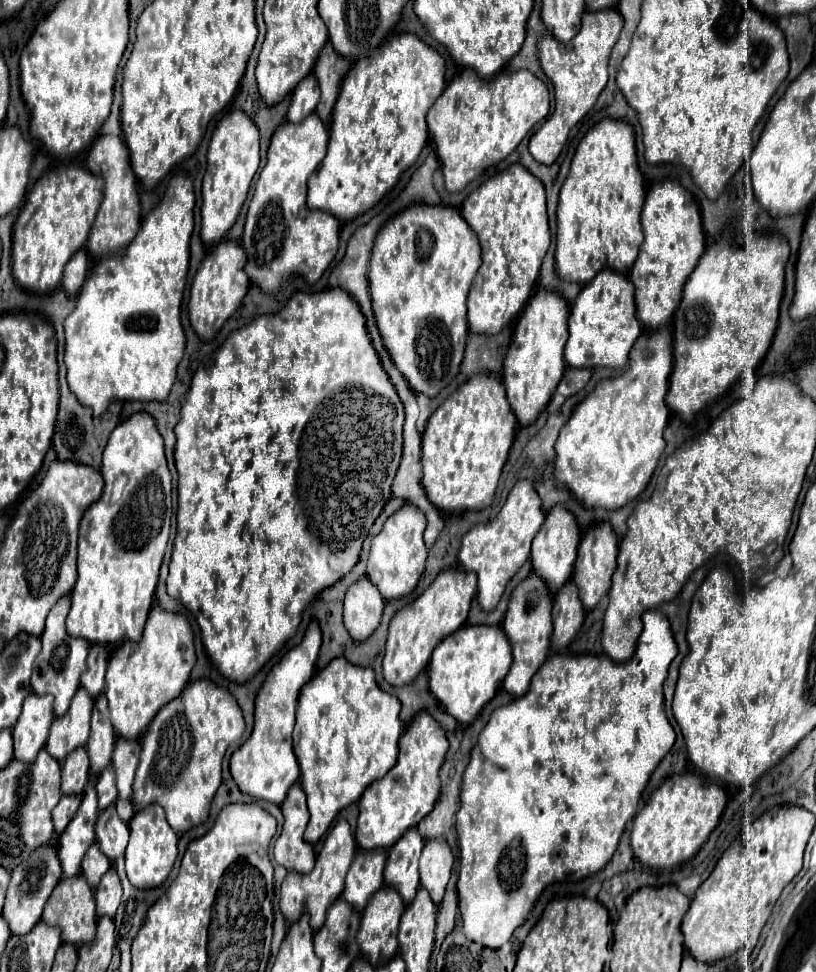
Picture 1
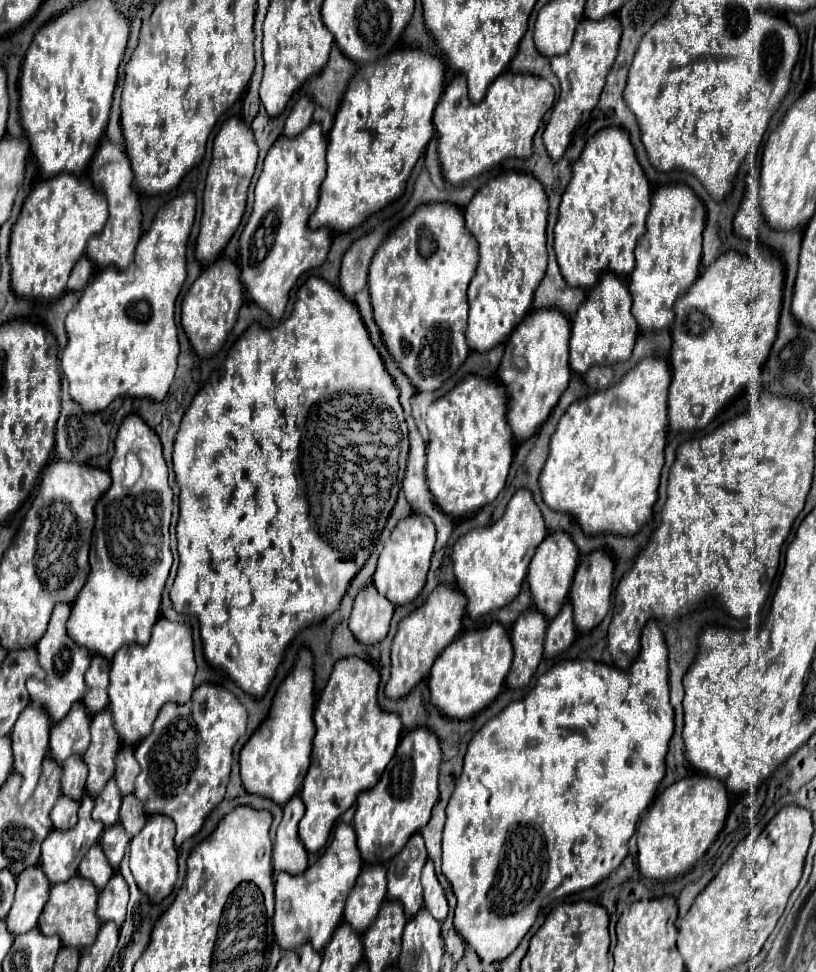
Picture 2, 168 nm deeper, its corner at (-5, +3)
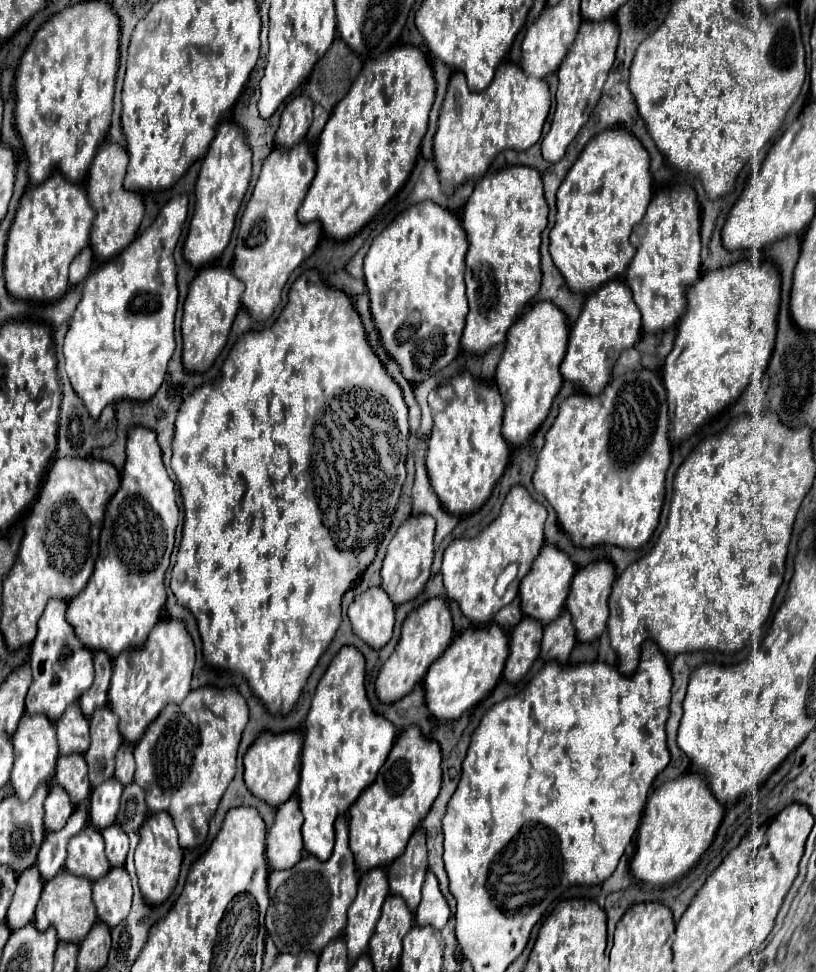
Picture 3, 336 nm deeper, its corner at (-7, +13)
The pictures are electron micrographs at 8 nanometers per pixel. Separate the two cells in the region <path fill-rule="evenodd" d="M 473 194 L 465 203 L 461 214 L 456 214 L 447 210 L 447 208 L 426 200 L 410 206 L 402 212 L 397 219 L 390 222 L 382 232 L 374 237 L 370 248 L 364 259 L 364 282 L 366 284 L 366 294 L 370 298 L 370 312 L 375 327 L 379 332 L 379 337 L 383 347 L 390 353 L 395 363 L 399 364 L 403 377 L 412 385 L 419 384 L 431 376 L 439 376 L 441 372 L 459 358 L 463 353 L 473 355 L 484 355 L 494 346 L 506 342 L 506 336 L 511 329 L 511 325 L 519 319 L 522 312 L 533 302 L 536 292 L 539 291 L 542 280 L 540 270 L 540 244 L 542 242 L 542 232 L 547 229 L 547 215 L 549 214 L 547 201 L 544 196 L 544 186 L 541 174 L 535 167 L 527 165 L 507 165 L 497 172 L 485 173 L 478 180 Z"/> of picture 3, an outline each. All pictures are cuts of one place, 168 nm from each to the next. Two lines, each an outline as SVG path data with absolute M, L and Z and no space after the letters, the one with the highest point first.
M507 165L497 172L485 173L478 180L473 194L459 214L463 229L468 238L468 251L465 260L465 284L468 298L468 313L461 337L462 352L484 355L494 346L506 342L511 325L519 319L522 312L533 302L542 280L540 270L540 244L542 232L547 229L549 214L544 196L541 174L535 167L527 165Z
M426 200L410 206L374 237L364 259L370 312L383 347L412 385L441 372L462 354L461 337L468 313L465 270L468 238L459 214Z

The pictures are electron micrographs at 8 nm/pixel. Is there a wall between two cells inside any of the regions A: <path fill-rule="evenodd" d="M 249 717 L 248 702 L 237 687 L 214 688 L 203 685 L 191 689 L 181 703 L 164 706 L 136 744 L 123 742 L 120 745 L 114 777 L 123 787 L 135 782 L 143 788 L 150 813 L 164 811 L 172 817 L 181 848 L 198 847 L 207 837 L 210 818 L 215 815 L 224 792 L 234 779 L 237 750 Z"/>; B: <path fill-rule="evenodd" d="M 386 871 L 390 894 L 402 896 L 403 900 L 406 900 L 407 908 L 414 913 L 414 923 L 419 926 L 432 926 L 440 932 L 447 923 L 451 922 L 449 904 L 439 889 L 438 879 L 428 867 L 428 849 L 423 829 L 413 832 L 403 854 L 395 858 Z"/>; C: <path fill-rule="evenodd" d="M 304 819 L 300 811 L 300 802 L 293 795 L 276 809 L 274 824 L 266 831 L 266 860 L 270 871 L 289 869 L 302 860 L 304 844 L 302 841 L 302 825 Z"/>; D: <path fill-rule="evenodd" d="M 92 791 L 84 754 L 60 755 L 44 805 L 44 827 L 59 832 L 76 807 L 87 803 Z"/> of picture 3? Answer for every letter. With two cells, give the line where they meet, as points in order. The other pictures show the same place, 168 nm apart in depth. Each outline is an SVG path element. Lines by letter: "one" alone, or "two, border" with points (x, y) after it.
A: two, border (134, 745), (135, 763), (134, 781)
B: two, border (428, 867), (423, 878), (420, 901), (414, 913)
C: one
D: two, border (53, 782), (60, 785), (66, 791), (71, 802), (76, 806)

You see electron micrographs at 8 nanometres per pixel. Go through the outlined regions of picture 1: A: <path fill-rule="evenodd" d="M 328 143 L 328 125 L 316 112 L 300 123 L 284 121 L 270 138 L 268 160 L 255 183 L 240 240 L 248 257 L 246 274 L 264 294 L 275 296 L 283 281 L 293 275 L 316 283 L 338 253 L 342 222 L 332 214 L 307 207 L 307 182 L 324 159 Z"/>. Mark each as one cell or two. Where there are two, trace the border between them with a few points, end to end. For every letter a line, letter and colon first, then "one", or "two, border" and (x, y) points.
A: one

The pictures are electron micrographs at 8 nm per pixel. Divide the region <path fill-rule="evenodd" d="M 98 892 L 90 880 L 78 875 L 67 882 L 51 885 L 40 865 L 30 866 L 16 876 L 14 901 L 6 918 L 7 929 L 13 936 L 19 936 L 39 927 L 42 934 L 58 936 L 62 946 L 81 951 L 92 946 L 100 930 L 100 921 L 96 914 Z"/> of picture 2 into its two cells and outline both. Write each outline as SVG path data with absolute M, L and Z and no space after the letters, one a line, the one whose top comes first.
M40 865L30 866L16 876L14 901L6 918L10 934L19 936L37 927L50 888L51 884L43 874Z
M73 876L67 882L51 885L47 903L39 915L37 927L45 935L56 935L62 946L77 948L79 951L92 946L100 930L100 921L96 914L99 890L82 876Z

